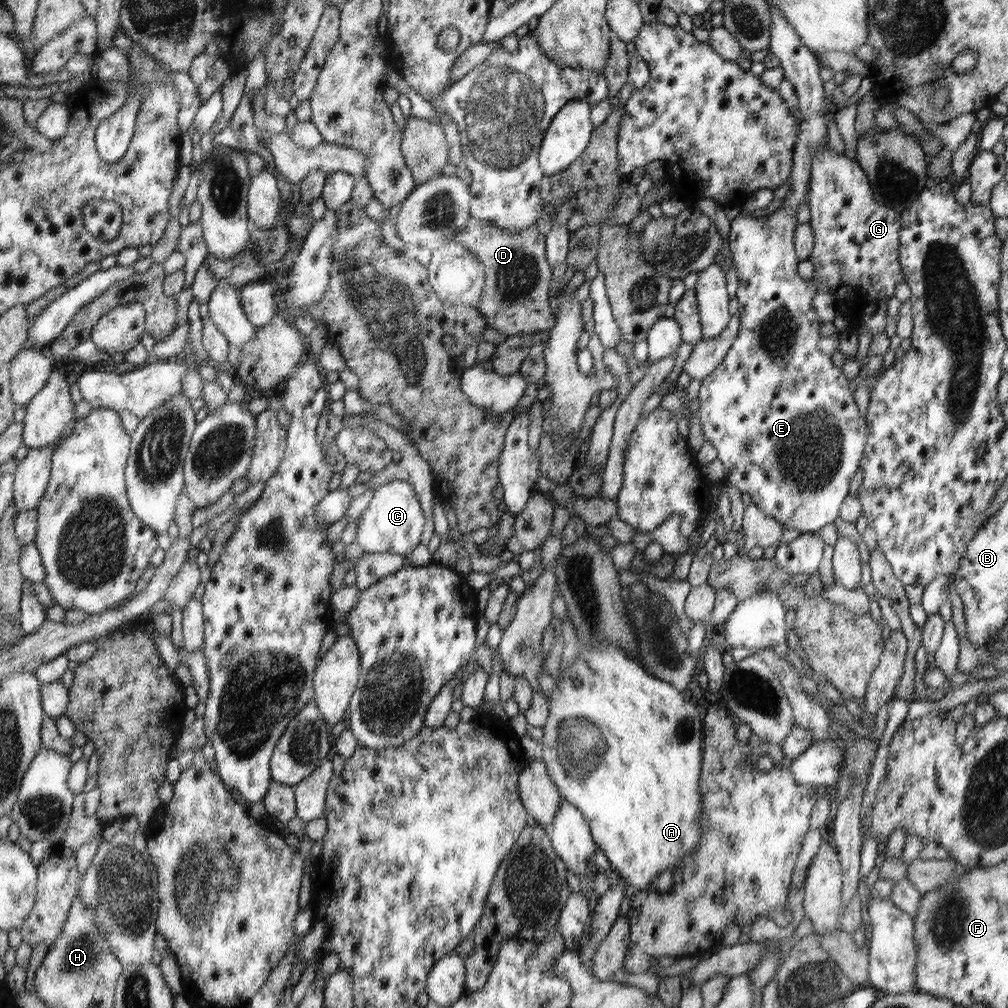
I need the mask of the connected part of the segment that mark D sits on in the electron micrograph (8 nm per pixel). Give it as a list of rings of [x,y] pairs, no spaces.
[[[471,216],[465,231],[456,231],[453,240],[462,242],[484,266],[484,287],[478,309],[487,326],[508,337],[533,335],[554,327],[554,308],[548,300],[553,268],[548,263],[546,237],[538,231],[536,223],[514,233],[492,225],[492,221]]]

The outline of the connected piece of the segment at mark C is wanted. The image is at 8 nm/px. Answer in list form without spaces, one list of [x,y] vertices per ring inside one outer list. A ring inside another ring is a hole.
[[[390,480],[374,489],[374,495],[358,521],[354,543],[365,553],[386,552],[406,557],[421,543],[424,523],[426,516],[412,484],[408,480]]]

